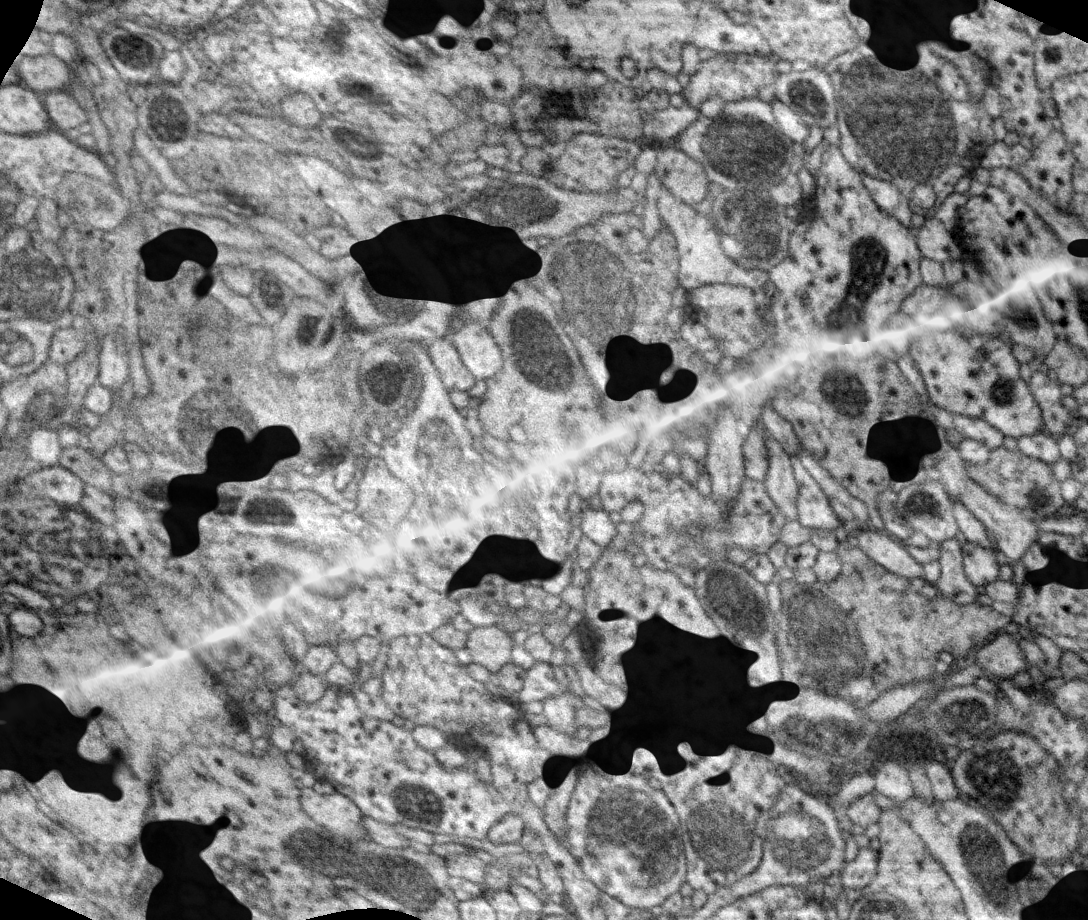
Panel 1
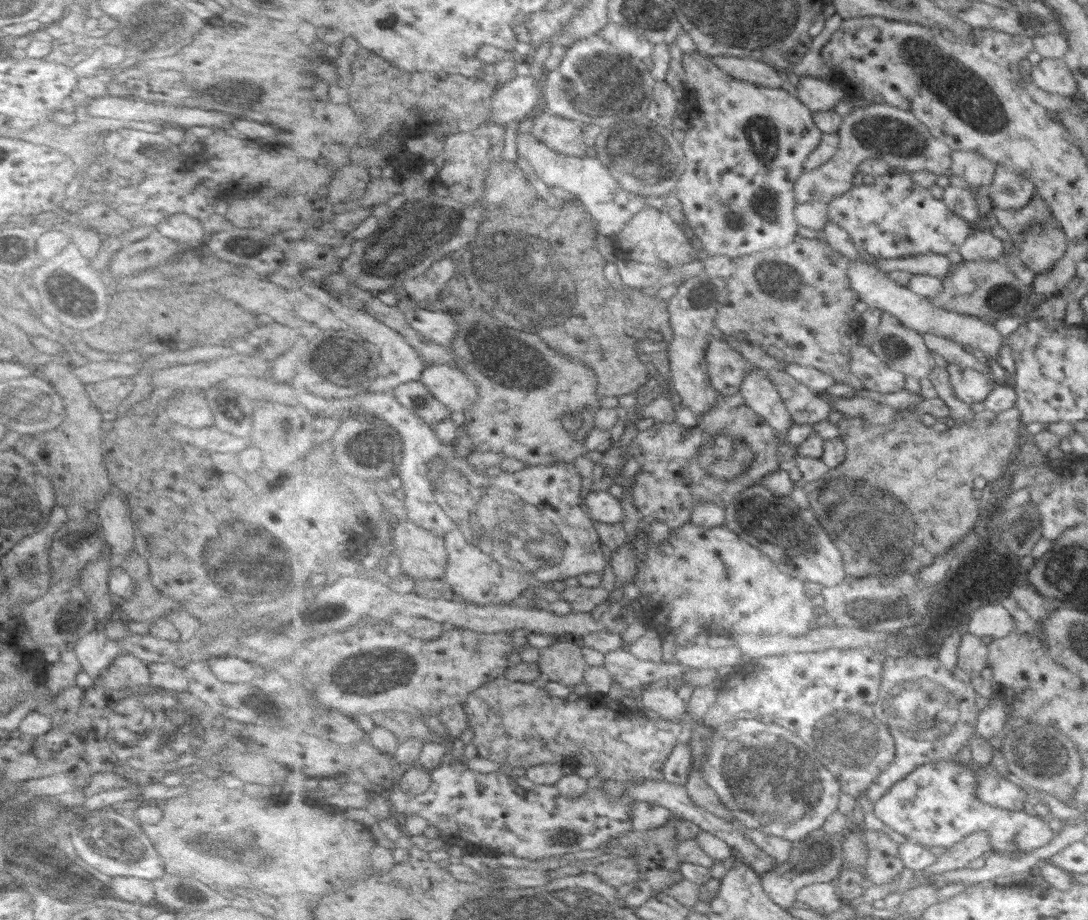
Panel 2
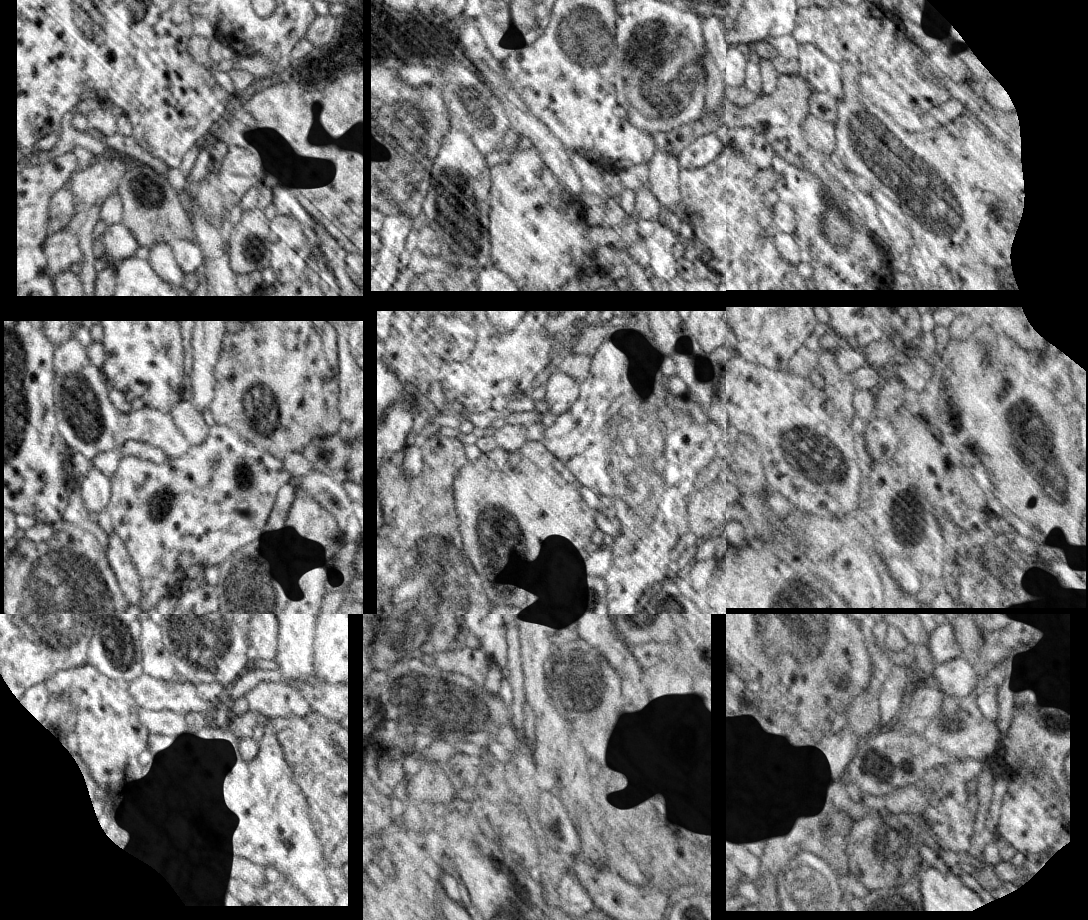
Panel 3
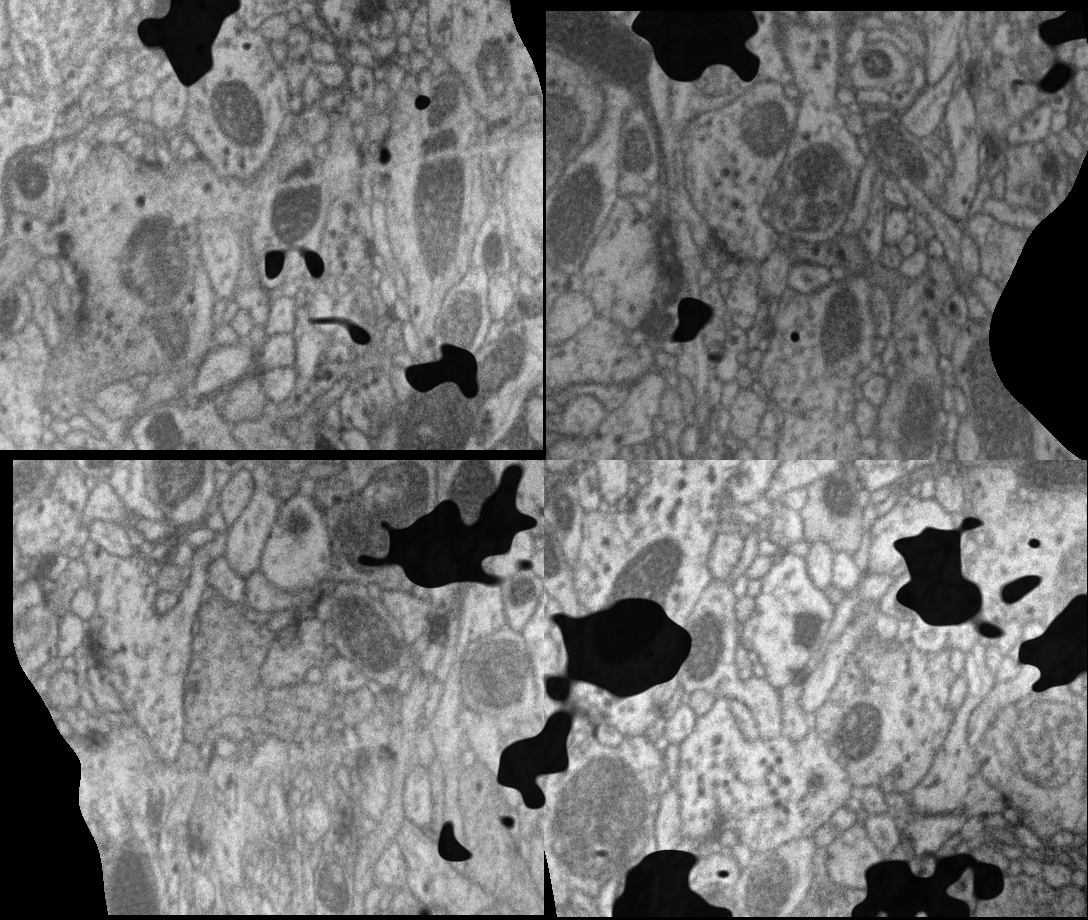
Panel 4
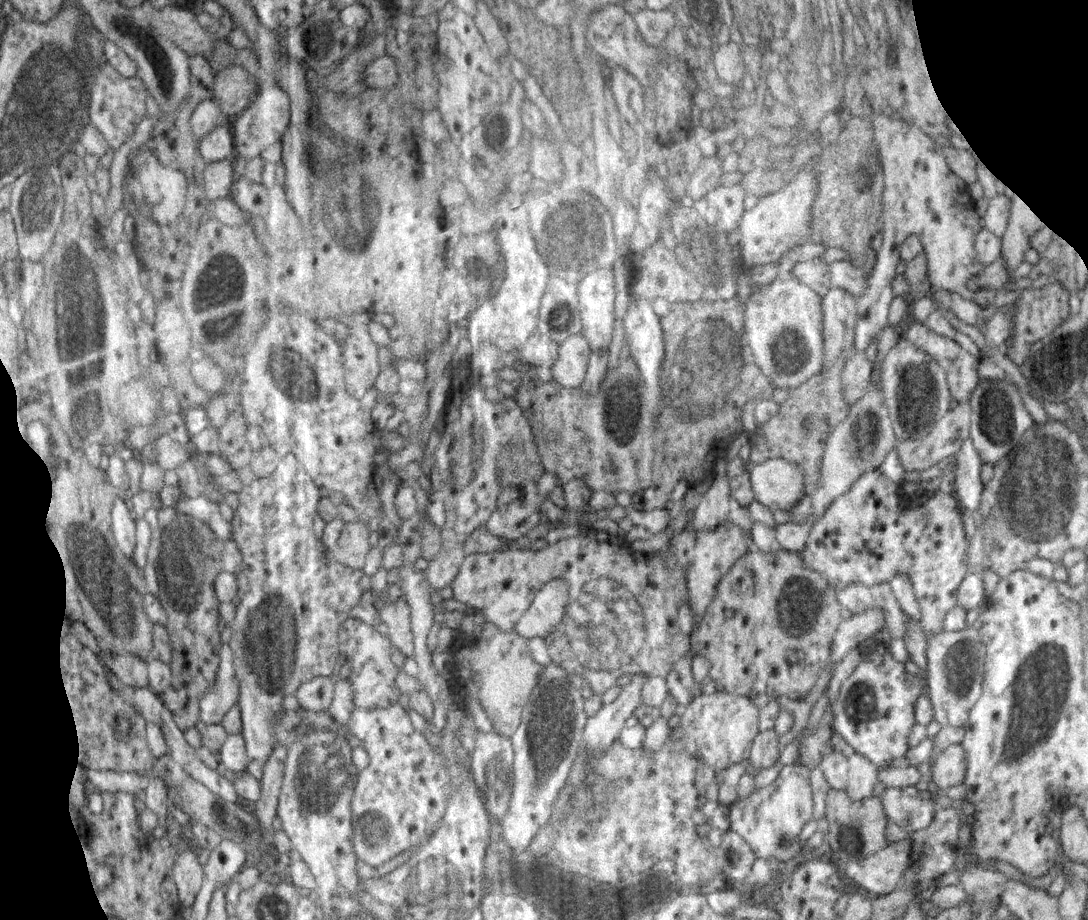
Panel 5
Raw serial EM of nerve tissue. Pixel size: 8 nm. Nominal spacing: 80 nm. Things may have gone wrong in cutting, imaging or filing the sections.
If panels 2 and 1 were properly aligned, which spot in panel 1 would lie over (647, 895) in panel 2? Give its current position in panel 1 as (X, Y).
(469, 894)

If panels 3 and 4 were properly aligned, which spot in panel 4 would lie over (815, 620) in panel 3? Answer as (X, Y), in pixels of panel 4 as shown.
(177, 273)

